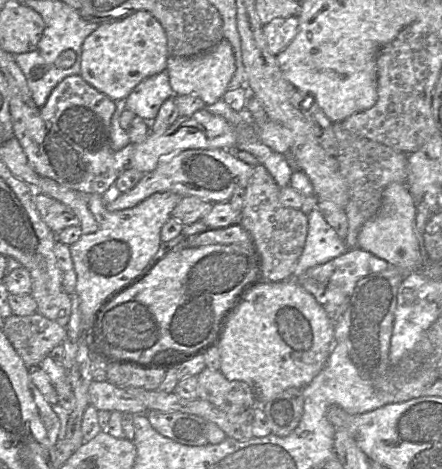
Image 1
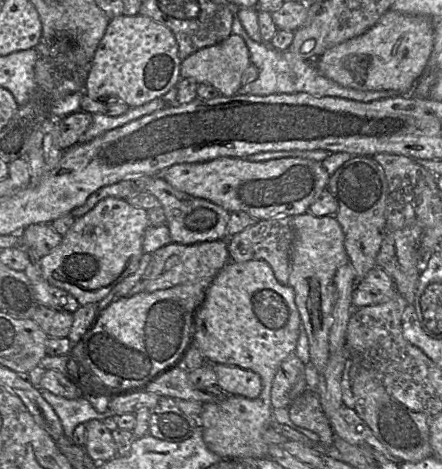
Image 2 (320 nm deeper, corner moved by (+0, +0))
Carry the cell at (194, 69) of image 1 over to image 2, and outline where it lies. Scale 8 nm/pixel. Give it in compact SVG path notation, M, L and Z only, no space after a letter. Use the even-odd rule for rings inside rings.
M231 34L224 41L203 48L182 60L180 75L181 79L192 78L198 84L210 84L215 87L222 96L233 96L236 95L242 87L242 74L250 65L250 54L245 41L240 36Z

